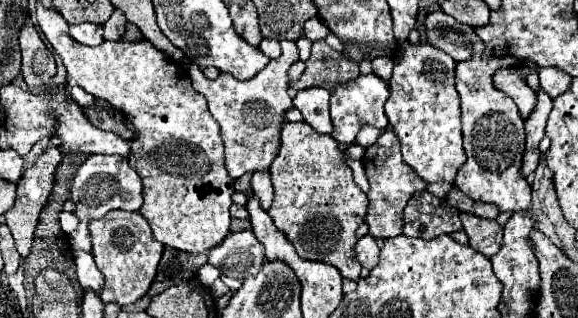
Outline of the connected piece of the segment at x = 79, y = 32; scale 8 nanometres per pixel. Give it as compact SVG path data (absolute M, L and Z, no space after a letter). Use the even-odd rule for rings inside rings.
M79 24L69 28L69 36L85 46L99 46L103 42L103 26L99 24Z

